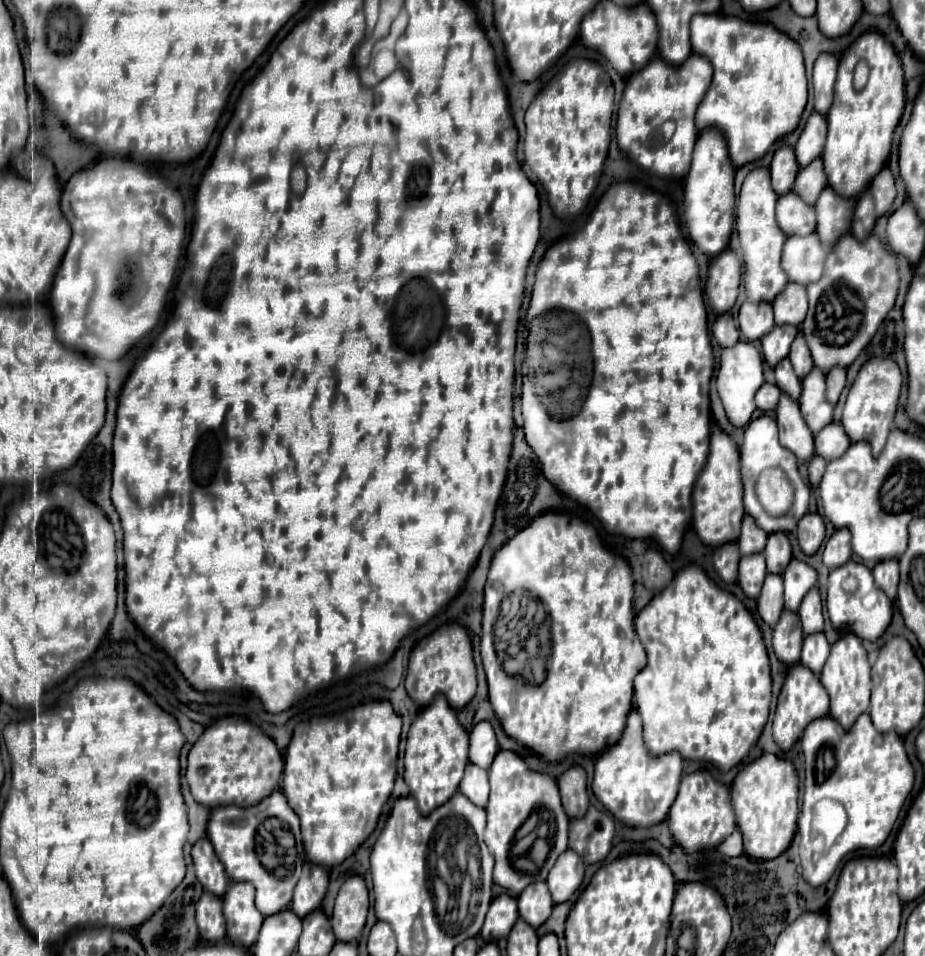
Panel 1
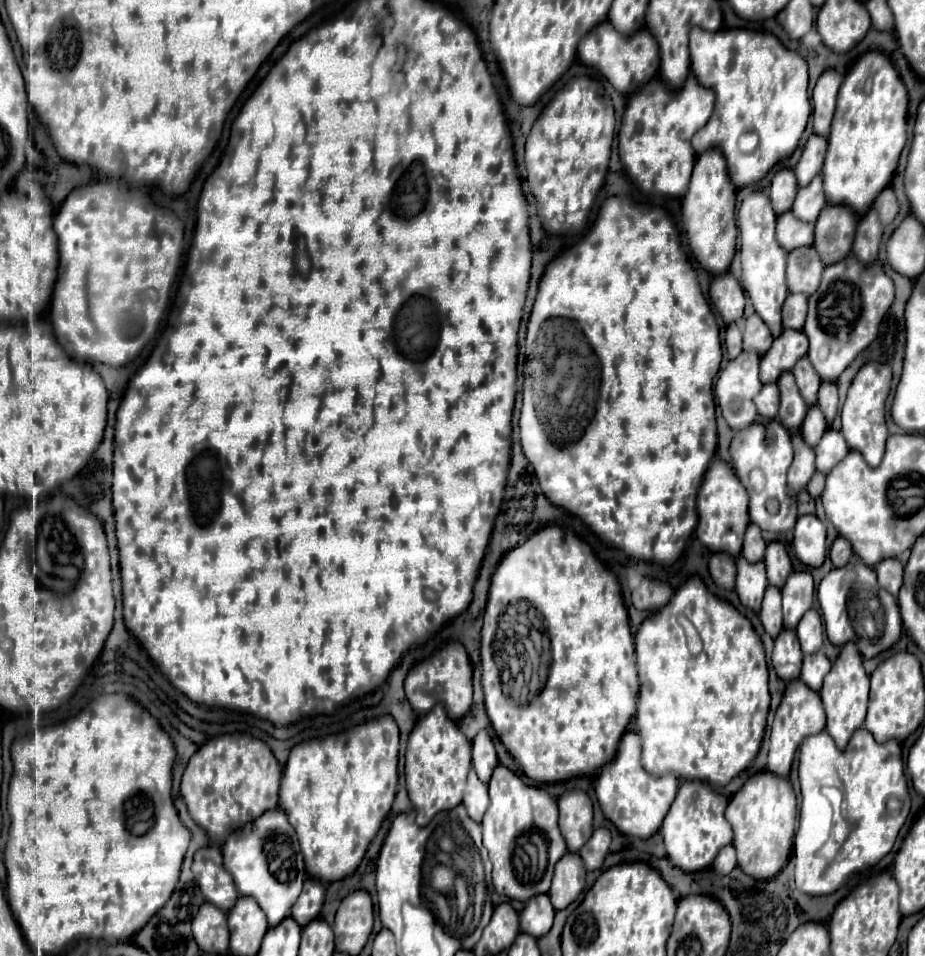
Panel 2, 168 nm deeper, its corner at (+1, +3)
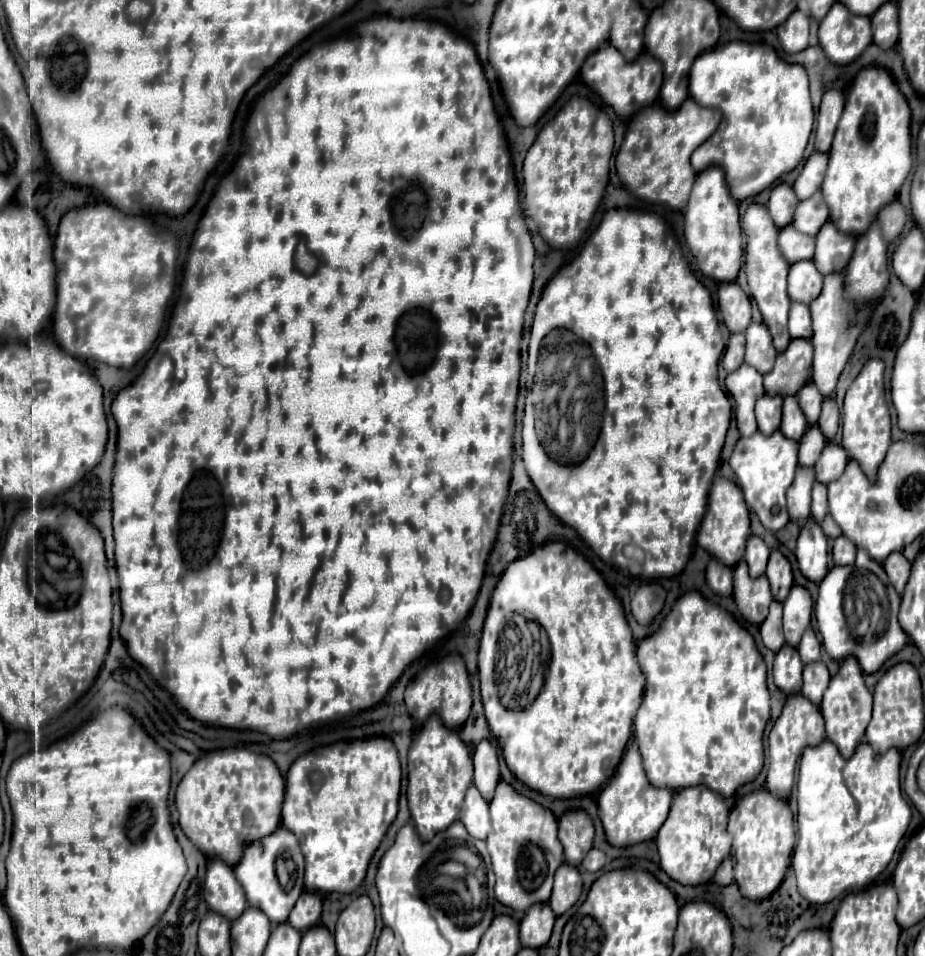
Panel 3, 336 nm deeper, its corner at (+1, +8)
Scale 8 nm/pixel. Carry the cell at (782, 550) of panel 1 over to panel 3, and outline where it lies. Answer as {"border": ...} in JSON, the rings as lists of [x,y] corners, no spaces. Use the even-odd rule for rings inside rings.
{"border":[[[772,550],[772,554],[770,554],[766,578],[770,582],[770,590],[772,590],[774,600],[784,602],[784,598],[790,594],[790,588],[792,588],[794,582],[792,582],[790,562],[778,550]]]}

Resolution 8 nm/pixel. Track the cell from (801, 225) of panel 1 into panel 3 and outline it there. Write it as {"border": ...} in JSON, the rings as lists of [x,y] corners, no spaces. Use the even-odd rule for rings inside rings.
{"border":[[[786,226],[778,234],[778,248],[784,254],[788,264],[796,264],[800,260],[812,260],[814,256],[814,238],[800,234],[794,226]]]}

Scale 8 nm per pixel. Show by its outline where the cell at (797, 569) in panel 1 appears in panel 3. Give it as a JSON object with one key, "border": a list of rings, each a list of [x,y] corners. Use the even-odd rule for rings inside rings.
{"border":[[[792,586],[784,602],[784,638],[788,646],[798,646],[812,620],[812,600],[806,588]]]}

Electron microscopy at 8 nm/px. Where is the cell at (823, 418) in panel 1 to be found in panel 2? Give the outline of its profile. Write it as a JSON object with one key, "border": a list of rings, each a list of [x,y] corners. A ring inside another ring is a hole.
{"border":[[[818,405],[808,407],[806,419],[802,423],[802,435],[804,435],[806,443],[812,445],[812,447],[816,447],[816,443],[820,441],[820,435],[826,431],[826,427],[828,427],[828,423],[826,423],[820,407]]]}

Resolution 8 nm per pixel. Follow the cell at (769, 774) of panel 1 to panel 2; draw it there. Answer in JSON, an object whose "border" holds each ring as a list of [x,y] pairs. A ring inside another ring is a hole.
{"border":[[[760,771],[732,795],[726,807],[726,819],[734,829],[738,865],[744,873],[754,879],[772,879],[786,865],[798,825],[796,817],[796,795],[786,777],[776,779],[776,775],[768,775],[768,771]]]}

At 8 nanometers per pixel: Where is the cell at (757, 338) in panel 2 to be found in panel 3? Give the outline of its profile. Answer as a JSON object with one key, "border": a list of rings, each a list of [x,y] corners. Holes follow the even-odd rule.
{"border":[[[750,324],[746,330],[746,362],[748,366],[760,370],[760,374],[768,374],[776,360],[776,350],[772,344],[772,336],[764,324]]]}

